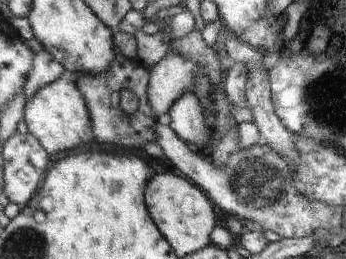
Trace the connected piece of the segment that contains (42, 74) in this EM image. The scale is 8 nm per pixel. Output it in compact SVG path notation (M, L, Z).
M47 49L36 54L34 62L34 70L30 74L28 85L25 87L27 91L27 101L34 99L34 96L46 88L48 84L53 84L63 78L63 74L67 72L66 66L59 62Z

